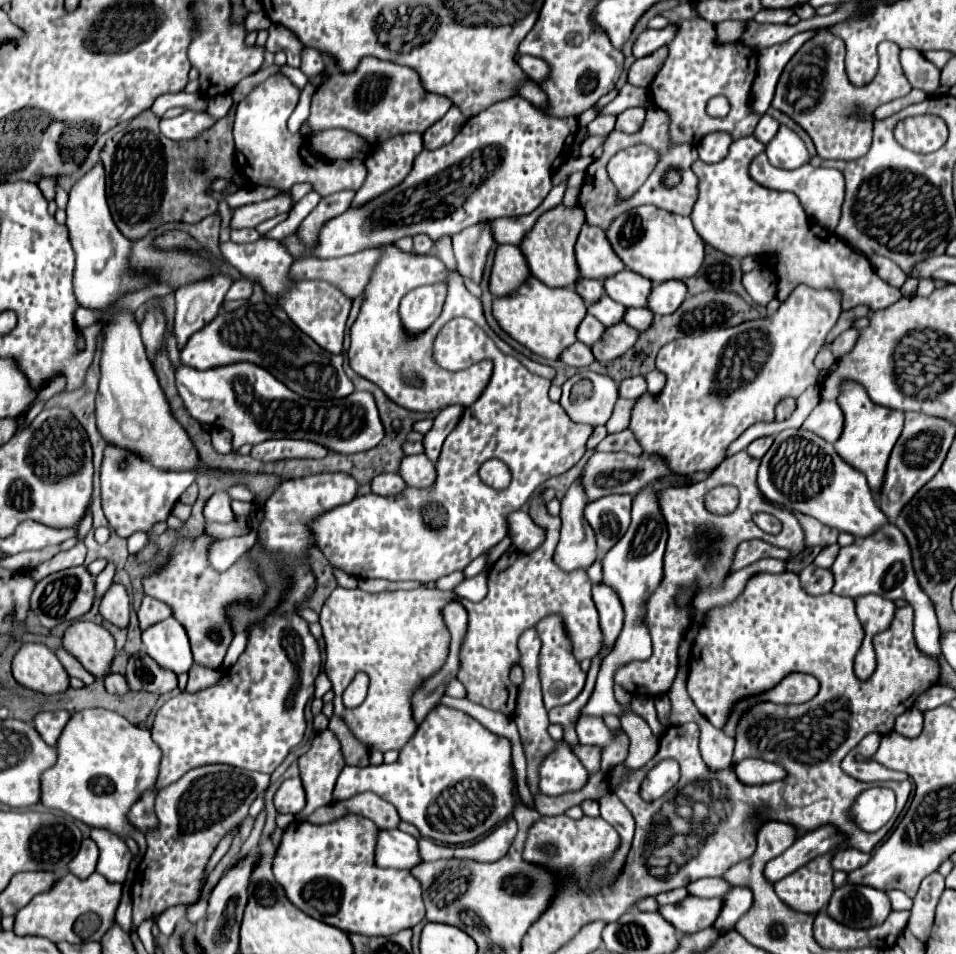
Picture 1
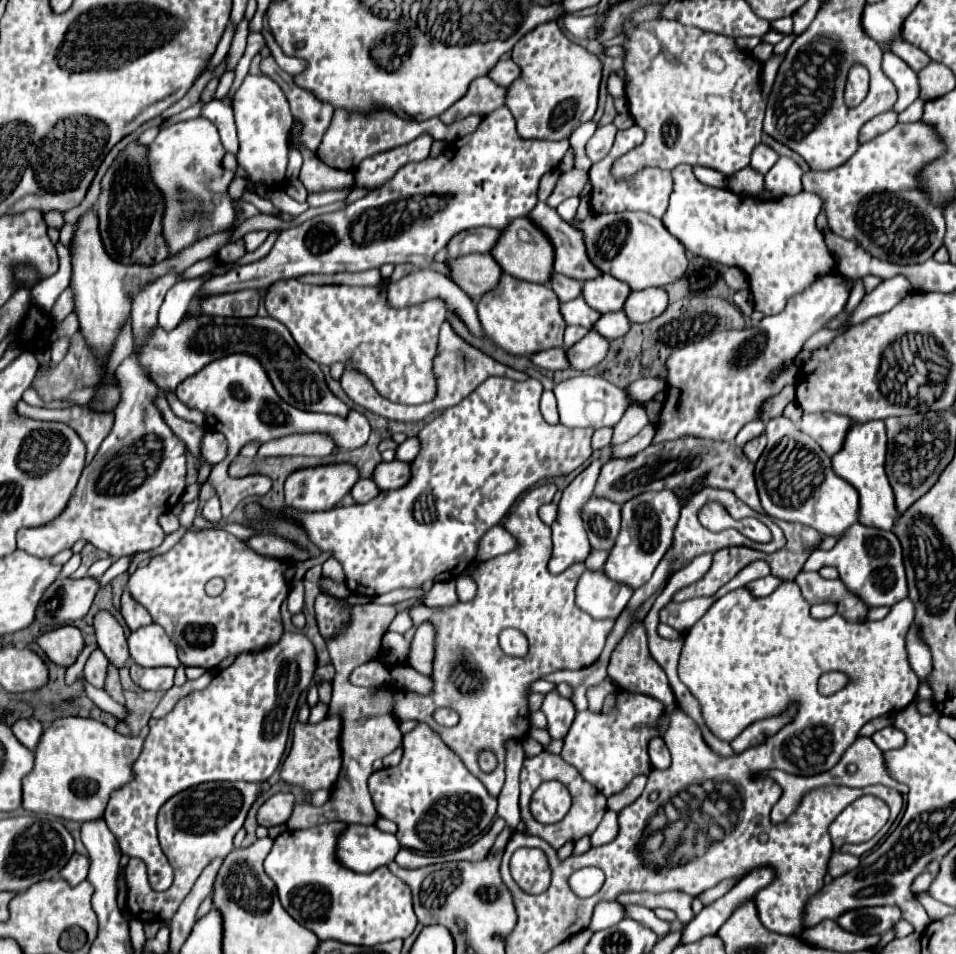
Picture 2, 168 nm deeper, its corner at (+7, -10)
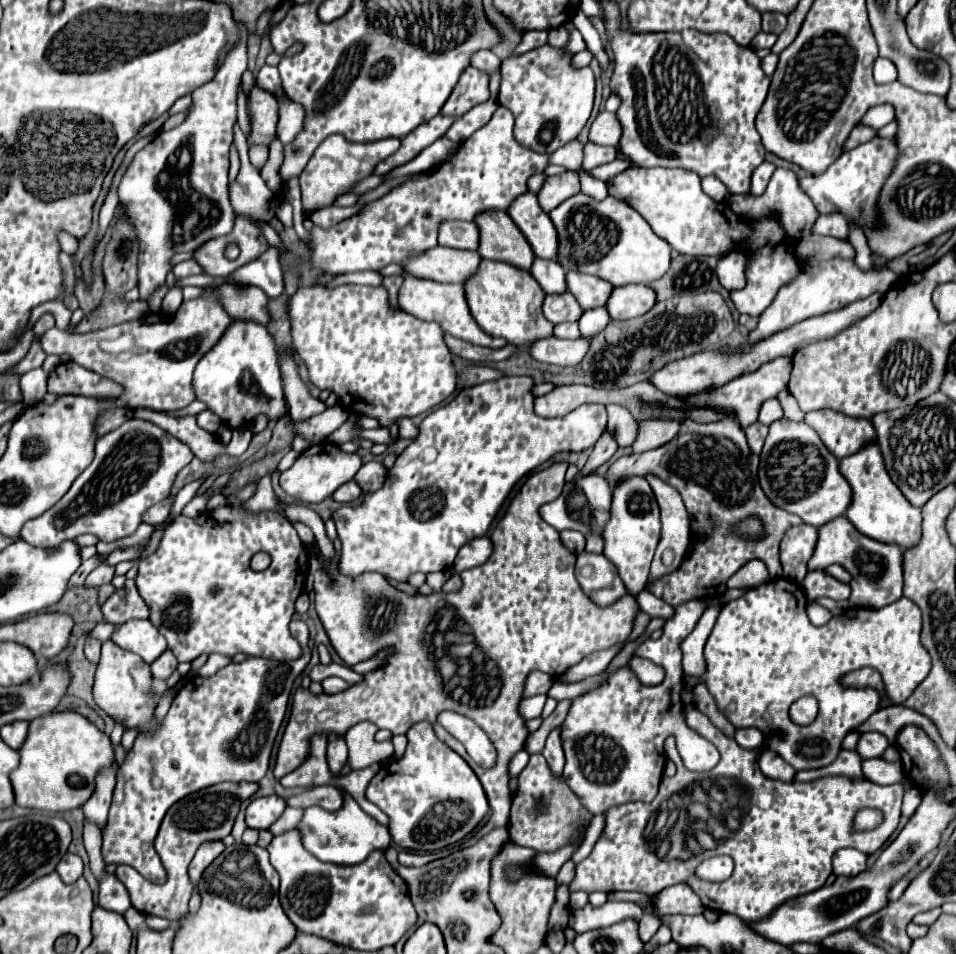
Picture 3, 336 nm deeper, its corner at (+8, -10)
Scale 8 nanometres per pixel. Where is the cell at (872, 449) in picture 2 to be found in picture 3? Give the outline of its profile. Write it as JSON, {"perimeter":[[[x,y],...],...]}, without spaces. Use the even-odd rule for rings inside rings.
{"perimeter":[[[876,442],[866,444],[856,454],[842,458],[840,474],[848,480],[848,484],[854,490],[852,494],[854,500],[846,516],[862,534],[872,536],[874,540],[880,540],[880,542],[896,542],[902,550],[910,548],[912,544],[918,544],[920,522],[922,522],[920,508],[912,508],[912,504],[908,504],[908,500],[904,500],[902,492],[896,488],[896,484],[892,484]]]}

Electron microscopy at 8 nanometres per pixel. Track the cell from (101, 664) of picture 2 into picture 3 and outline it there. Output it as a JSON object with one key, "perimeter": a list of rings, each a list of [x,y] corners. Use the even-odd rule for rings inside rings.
{"perimeter":[[[86,640],[86,658],[94,664],[98,664],[100,660],[100,642],[98,640]]]}

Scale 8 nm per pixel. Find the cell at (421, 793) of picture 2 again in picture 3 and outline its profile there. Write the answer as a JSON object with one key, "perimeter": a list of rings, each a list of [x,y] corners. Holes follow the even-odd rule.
{"perimeter":[[[428,722],[414,724],[408,732],[408,748],[404,756],[398,762],[388,762],[380,768],[380,772],[370,780],[366,788],[366,798],[376,804],[388,818],[388,830],[392,834],[392,840],[406,848],[406,850],[422,850],[422,852],[434,852],[440,848],[446,848],[464,836],[468,836],[488,814],[488,798],[484,794],[484,788],[472,768],[456,754],[452,752],[444,742],[440,742]]]}

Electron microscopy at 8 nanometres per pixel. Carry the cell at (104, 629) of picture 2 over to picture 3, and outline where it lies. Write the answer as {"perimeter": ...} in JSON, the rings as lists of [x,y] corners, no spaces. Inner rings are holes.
{"perimeter":[[[112,640],[102,642],[102,658],[94,682],[94,702],[114,720],[124,722],[126,728],[138,726],[140,732],[152,732],[158,726],[158,722],[152,720],[154,706],[152,706],[150,666],[144,664],[140,656],[116,646]]]}

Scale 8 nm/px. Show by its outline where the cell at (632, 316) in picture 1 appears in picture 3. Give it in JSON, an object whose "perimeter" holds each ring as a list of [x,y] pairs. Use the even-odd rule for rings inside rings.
{"perimeter":[[[596,308],[596,310],[586,310],[584,316],[580,318],[578,326],[580,326],[580,332],[582,332],[584,338],[592,338],[598,332],[602,332],[610,322],[612,320],[608,316],[608,310],[606,308]]]}

